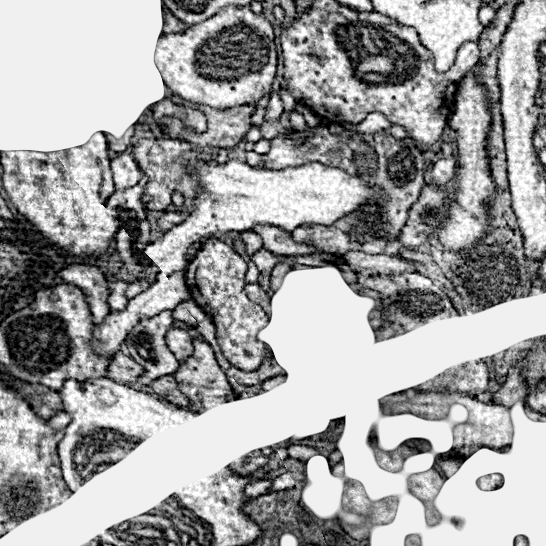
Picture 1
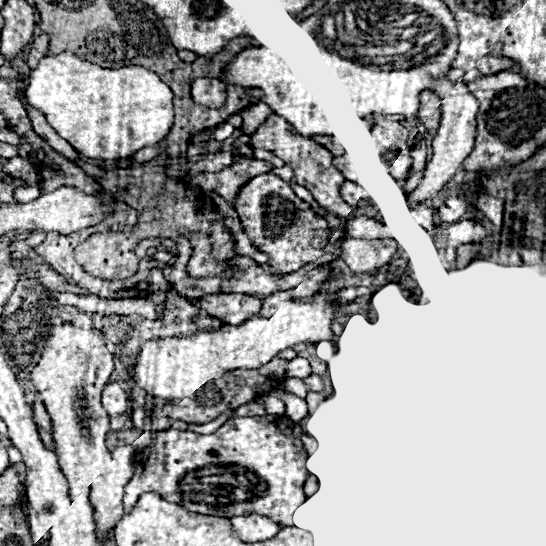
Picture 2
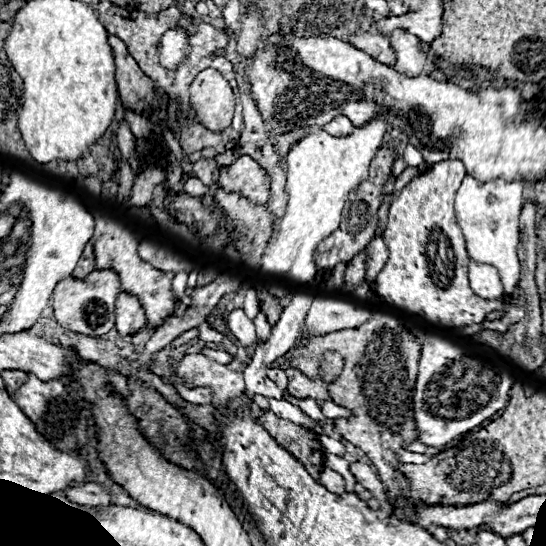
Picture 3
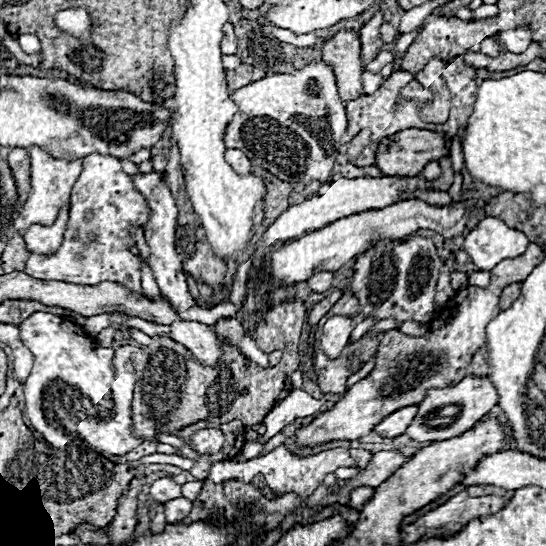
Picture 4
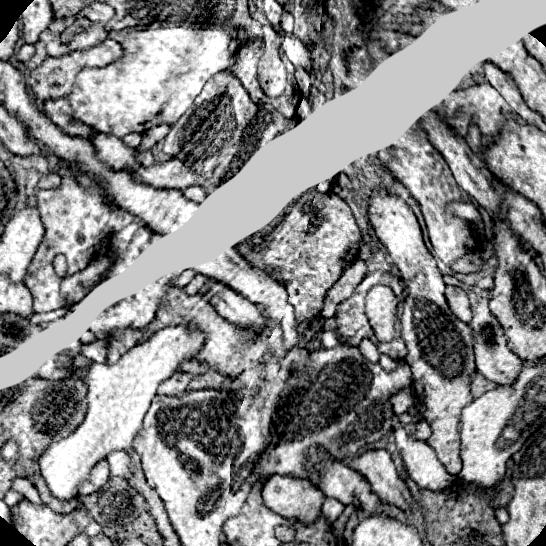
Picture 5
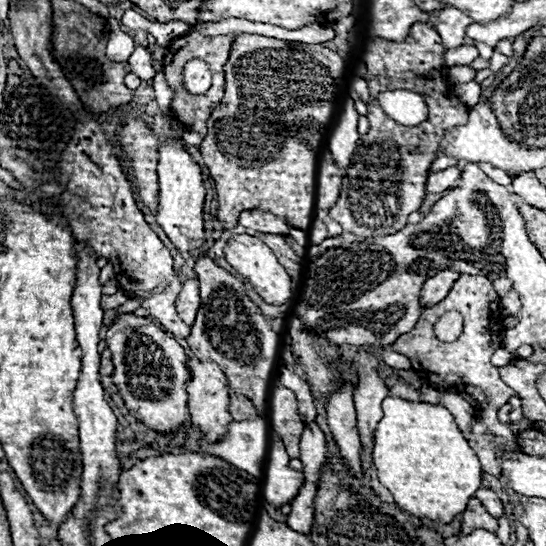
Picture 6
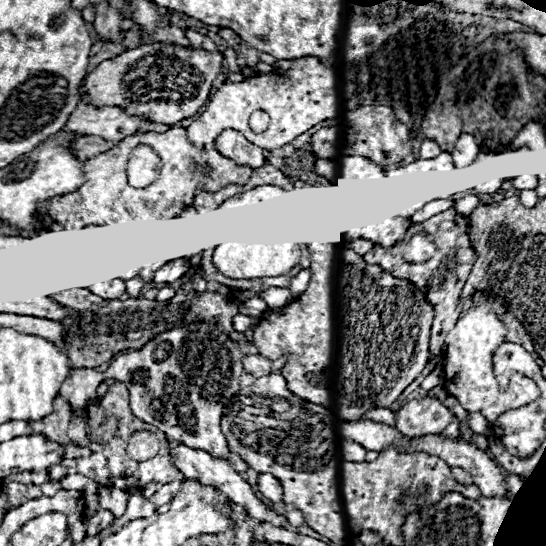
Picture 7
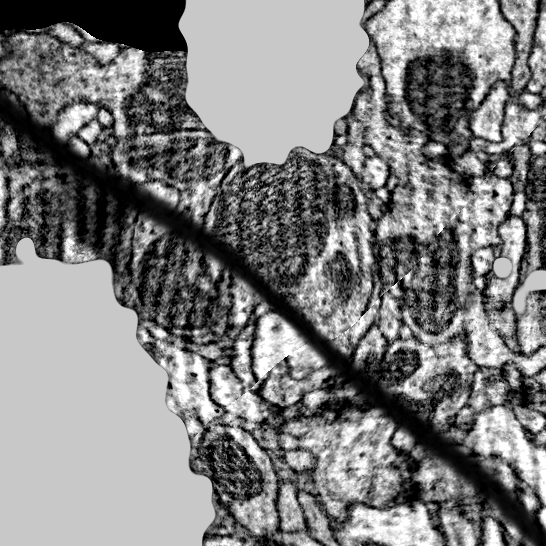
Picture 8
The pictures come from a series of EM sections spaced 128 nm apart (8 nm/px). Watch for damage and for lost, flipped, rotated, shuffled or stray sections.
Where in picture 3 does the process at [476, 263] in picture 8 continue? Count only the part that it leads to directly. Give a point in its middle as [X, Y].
[339, 125]

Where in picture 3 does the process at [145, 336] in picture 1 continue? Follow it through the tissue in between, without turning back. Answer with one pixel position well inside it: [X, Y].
[84, 303]

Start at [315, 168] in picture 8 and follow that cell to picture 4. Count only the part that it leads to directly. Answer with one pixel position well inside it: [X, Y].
[177, 389]

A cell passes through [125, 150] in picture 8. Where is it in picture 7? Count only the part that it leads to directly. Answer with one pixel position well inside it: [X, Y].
[444, 274]

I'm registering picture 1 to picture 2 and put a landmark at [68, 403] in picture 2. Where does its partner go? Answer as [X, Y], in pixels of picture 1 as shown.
[478, 192]

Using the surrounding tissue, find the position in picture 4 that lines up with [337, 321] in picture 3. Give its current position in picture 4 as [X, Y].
[211, 372]

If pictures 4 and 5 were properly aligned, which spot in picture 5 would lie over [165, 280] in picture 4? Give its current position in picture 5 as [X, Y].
[153, 230]

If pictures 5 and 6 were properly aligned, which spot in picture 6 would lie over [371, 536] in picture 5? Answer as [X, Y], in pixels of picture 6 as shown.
[396, 410]

